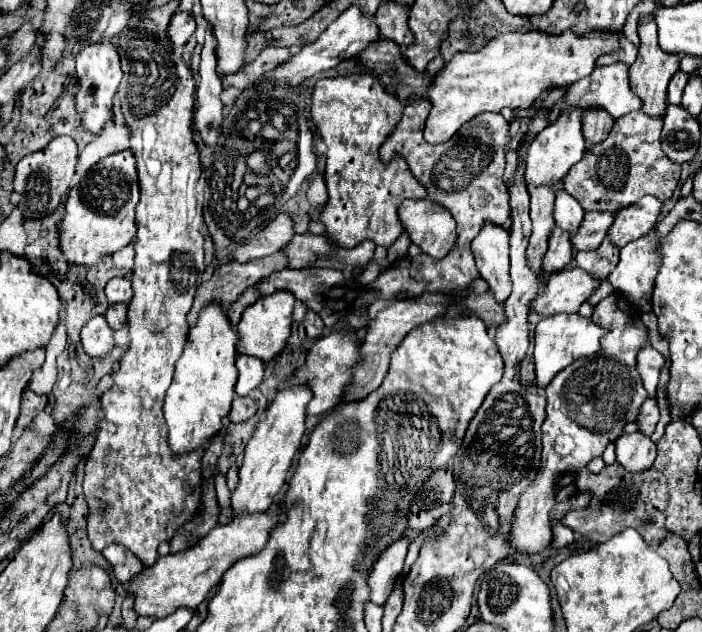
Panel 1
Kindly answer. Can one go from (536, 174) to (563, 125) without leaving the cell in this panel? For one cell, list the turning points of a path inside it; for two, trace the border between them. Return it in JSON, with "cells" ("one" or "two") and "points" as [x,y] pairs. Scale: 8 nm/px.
{"cells":"one","points":[[562,132]]}

